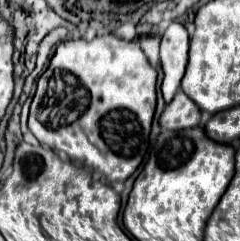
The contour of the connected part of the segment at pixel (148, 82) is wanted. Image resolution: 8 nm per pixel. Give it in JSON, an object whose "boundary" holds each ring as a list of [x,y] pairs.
{"boundary":[[[114,33],[92,41],[64,41],[38,79],[28,129],[41,147],[62,151],[52,150],[62,161],[82,161],[87,168],[104,173],[108,181],[126,181],[142,163],[148,147],[156,75],[138,41],[124,41]]]}

